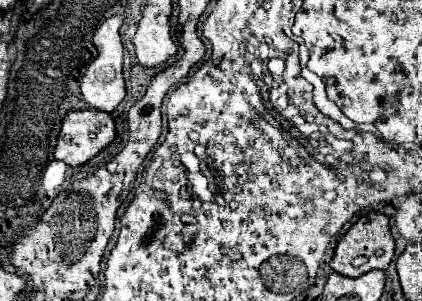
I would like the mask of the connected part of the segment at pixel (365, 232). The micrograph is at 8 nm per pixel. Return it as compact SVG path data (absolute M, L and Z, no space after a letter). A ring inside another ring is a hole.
M369 212L365 216L361 216L343 236L341 240L337 242L337 248L335 248L335 254L333 254L333 260L331 260L331 268L339 274L345 274L345 276L351 276L351 278L357 278L369 270L385 270L393 258L393 252L395 252L395 242L393 242L393 236L389 232L389 218L381 212ZM357 256L367 256L367 264L363 266L353 266L353 258Z

